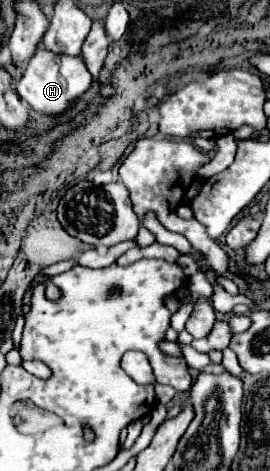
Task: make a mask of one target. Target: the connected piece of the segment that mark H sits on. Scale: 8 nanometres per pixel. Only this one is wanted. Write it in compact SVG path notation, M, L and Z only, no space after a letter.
M37 50L37 56L33 56L33 60L29 60L29 64L23 72L23 78L19 80L17 94L35 112L41 112L47 116L61 116L91 88L91 82L93 80L89 76L81 56L69 58L69 56L57 56L53 52Z

